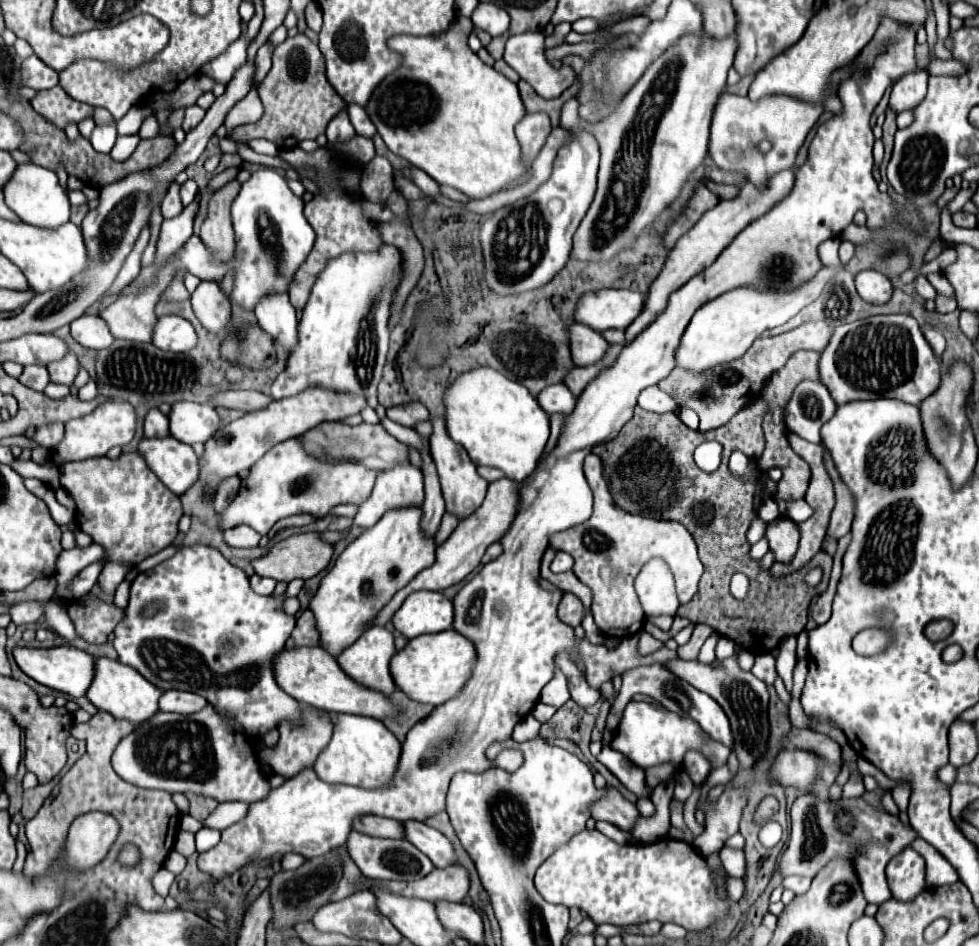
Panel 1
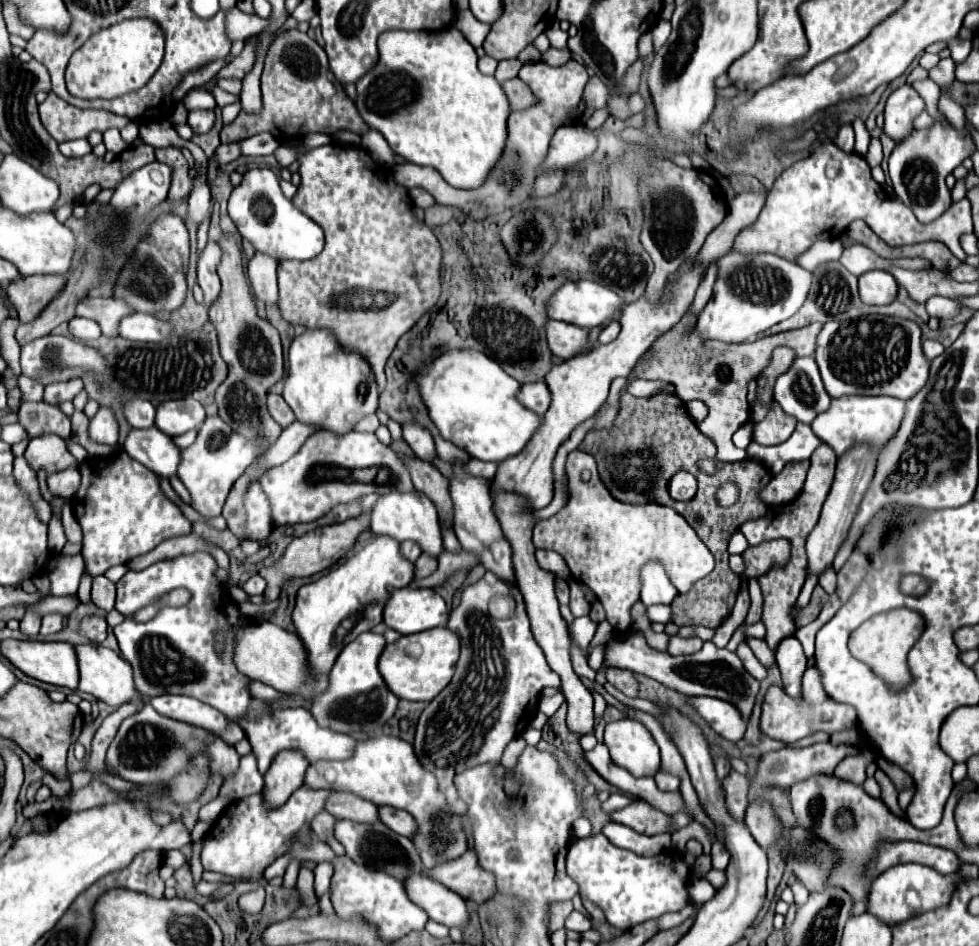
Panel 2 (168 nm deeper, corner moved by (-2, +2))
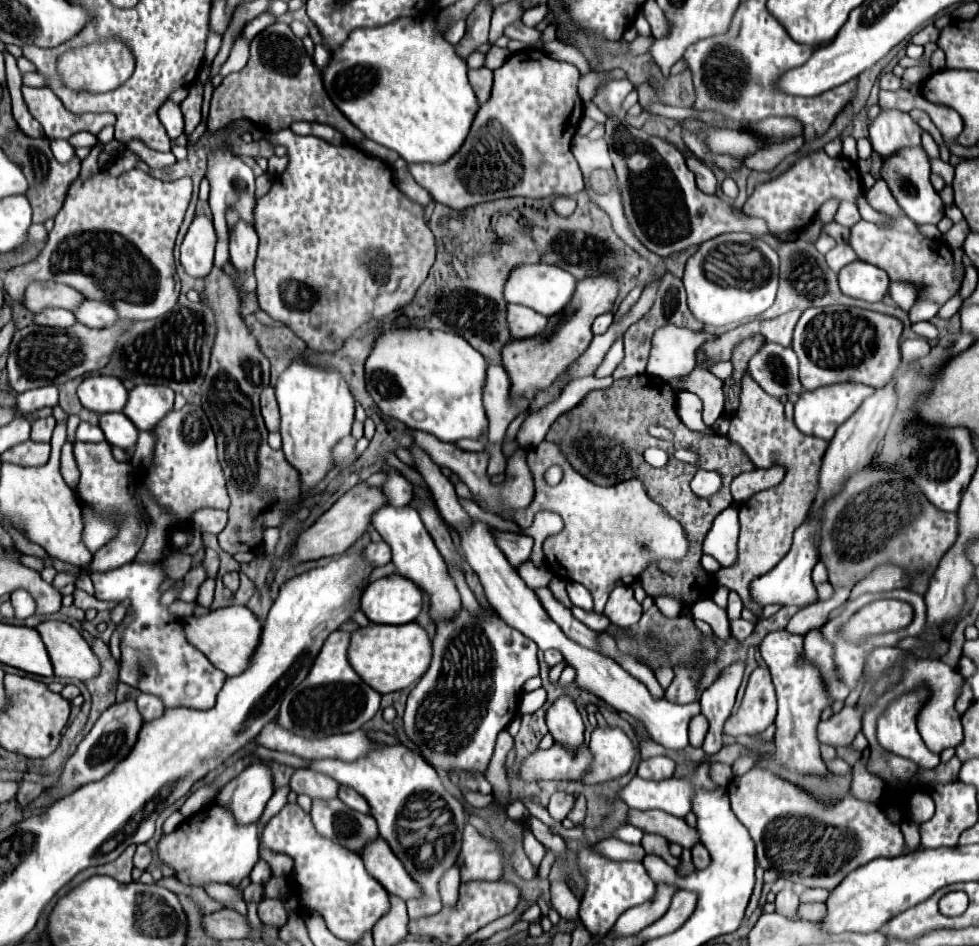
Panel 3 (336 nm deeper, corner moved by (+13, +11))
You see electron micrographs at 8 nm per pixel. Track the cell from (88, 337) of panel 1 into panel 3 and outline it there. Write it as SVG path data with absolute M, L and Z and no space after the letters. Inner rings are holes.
M49 308L49 310L43 310L43 312L35 314L35 322L41 324L41 326L65 328L65 326L73 326L73 324L77 324L77 318L75 318L75 314L69 312L69 310Z

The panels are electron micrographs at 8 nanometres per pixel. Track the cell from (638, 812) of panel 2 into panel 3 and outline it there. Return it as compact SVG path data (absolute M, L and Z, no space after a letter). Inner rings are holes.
M629 810L627 822L641 828L643 832L659 834L683 848L691 848L699 842L699 834L695 828L687 826L683 818L665 814L663 810Z

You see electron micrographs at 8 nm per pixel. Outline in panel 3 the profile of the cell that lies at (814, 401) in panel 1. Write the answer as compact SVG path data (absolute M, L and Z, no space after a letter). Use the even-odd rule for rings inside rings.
M767 342L749 362L749 374L751 378L771 396L775 398L795 398L803 392L803 386L799 382L799 360L793 348L785 348L781 344Z

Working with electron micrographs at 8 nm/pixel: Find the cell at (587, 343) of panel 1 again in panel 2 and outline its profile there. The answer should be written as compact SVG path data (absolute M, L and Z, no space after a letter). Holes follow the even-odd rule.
M564 321L546 323L546 341L554 357L566 361L578 353L588 351L588 331Z

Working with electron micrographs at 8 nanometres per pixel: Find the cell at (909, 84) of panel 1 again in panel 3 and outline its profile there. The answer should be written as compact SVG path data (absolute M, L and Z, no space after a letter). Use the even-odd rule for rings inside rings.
M881 108L881 114L869 124L869 140L873 150L887 158L905 146L921 144L923 128L901 110Z

